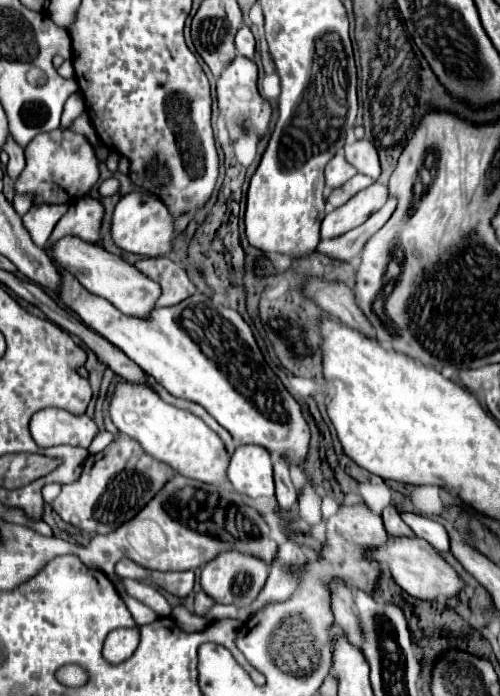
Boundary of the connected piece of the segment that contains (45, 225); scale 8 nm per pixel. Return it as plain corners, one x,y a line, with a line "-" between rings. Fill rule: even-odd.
42,205
42,207
32,207
24,217
22,223
28,229
32,241
38,247
44,247
54,225
58,223
58,219
64,215
68,207
66,205

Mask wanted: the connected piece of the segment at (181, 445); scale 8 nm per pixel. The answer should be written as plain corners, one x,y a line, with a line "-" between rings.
122,381
110,403
110,417
120,429
120,433
126,433
128,437
136,439
148,455
160,459
162,463
168,463
176,473
214,485
226,481
230,455
222,439
200,417
182,411
174,405
168,405
148,387

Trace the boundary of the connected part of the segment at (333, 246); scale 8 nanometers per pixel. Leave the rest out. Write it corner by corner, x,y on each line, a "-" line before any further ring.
390,197
386,201
386,205
380,211
376,211
372,217
368,217
360,227
356,227
356,229
352,229
352,231
348,231
344,235
340,235
340,237
320,241
316,251
324,253
324,255
330,255
334,259
340,259
340,261
352,261
352,259
356,259
362,253
366,241
390,219
390,215
396,209
396,203
398,203
396,197

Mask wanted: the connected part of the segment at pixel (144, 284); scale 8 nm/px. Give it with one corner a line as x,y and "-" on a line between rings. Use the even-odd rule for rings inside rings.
64,237
60,243
54,247
54,259
68,271
72,271
78,281
94,295
104,297
110,301
118,311
122,311
128,317
138,317
138,319
148,319
156,299
162,295
162,289
158,283
154,283
148,275
142,271
136,271
134,265
126,263
122,257
108,253
106,249
86,243
76,237

